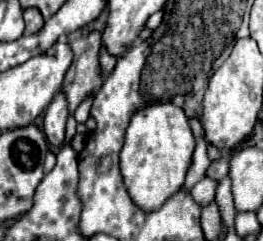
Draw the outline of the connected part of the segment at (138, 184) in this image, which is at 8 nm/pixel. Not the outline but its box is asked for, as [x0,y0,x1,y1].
[121,103,195,213]

